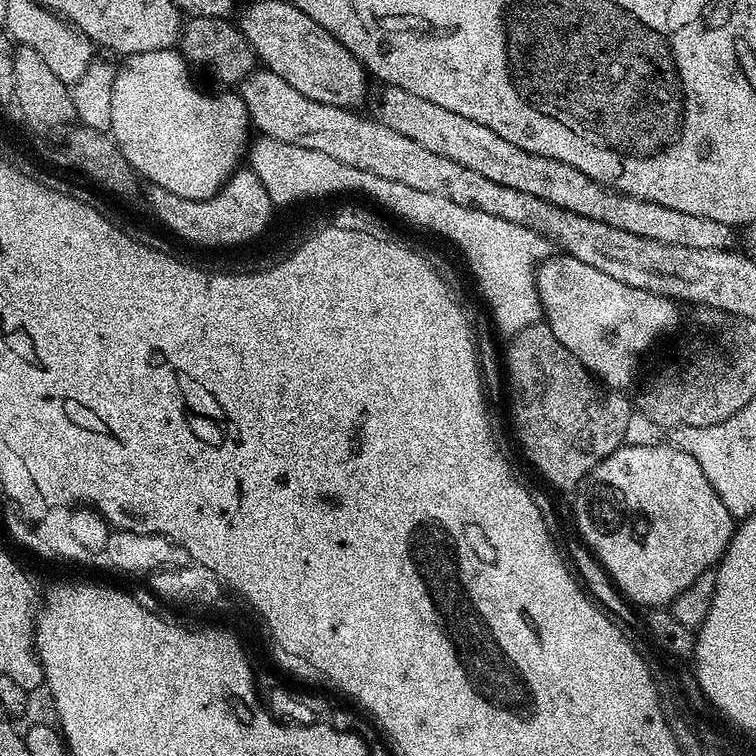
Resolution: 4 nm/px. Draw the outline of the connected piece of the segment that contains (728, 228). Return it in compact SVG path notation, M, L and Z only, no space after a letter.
M391 86L381 89L376 96L374 112L375 119L381 124L390 126L390 130L398 130L398 134L406 134L406 138L426 146L426 150L434 154L442 154L442 158L450 158L450 162L459 162L477 174L483 174L485 178L490 178L490 182L498 182L498 186L510 186L510 190L534 194L534 198L542 198L574 214L606 222L606 226L618 226L618 230L630 230L630 234L638 234L654 242L666 242L666 246L726 252L735 245L732 244L735 240L737 243L738 232L731 224L714 222L714 218L698 218L698 214L682 214L680 210L670 210L668 206L658 206L656 202L615 192L569 164L530 154L514 146L514 142L506 142L506 138L494 130L470 118L462 118L462 114L454 114L454 110L446 110L446 106L434 106L434 102L426 102L426 98L410 94L410 90Z

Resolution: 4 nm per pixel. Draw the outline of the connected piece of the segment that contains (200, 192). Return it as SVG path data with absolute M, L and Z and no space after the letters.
M172 48L126 56L121 64L124 65L116 68L114 94L110 98L110 135L120 147L129 168L143 179L145 176L149 185L170 190L178 194L178 198L209 200L237 171L241 161L236 152L243 153L250 144L250 121L242 98L232 90L224 90L228 92L221 96L199 92L188 77L188 61Z

